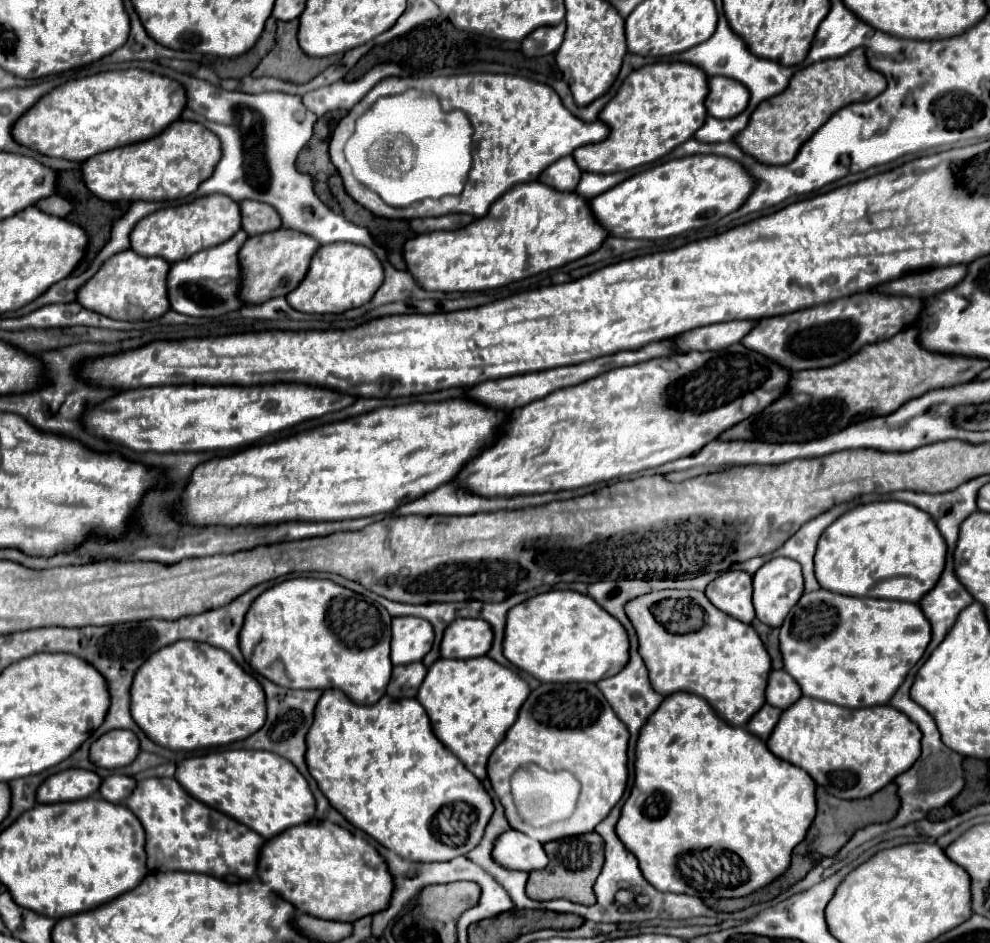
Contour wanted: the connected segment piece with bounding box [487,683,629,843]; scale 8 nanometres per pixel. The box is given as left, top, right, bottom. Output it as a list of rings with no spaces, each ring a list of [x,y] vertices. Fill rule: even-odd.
[[[541,683],[527,697],[517,721],[491,753],[487,765],[489,779],[501,799],[501,805],[505,807],[509,825],[517,831],[537,835],[541,843],[593,831],[625,793],[629,777],[627,743],[629,731],[625,729],[625,723],[617,717],[617,713],[613,713],[613,707],[605,701],[605,695],[595,683]],[[527,763],[541,765],[541,769],[571,771],[581,785],[581,805],[573,817],[541,829],[533,829],[521,821],[509,793],[509,777]]]

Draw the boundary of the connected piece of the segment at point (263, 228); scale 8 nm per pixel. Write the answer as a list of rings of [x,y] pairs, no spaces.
[[[243,201],[241,213],[243,213],[243,231],[247,235],[261,235],[281,227],[279,213],[267,203]]]

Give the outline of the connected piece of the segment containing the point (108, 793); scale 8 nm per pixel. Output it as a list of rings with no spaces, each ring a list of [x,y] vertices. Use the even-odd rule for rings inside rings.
[[[111,775],[103,781],[99,795],[111,803],[123,803],[129,797],[129,793],[133,793],[135,785],[137,781],[129,775]]]

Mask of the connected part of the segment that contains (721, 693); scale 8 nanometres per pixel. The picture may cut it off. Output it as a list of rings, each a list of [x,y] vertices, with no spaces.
[[[687,589],[653,591],[629,601],[625,611],[637,631],[639,653],[657,693],[687,691],[699,695],[719,717],[737,727],[743,727],[765,705],[771,659],[763,641],[751,625],[719,611],[705,593]]]

